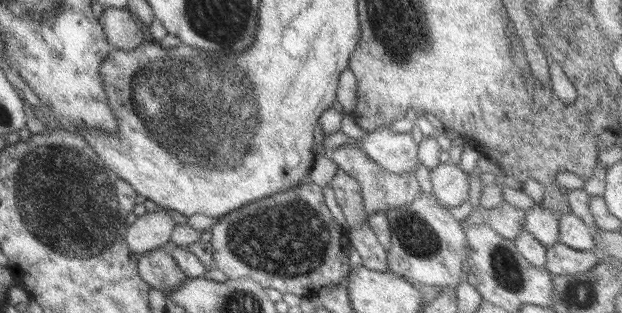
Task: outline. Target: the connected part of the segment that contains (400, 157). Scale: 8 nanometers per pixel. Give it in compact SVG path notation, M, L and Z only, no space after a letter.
M387 127L372 129L372 131L366 131L366 134L357 140L356 145L366 153L370 160L373 160L386 172L404 175L404 173L413 173L417 168L417 143L414 132L394 133Z

